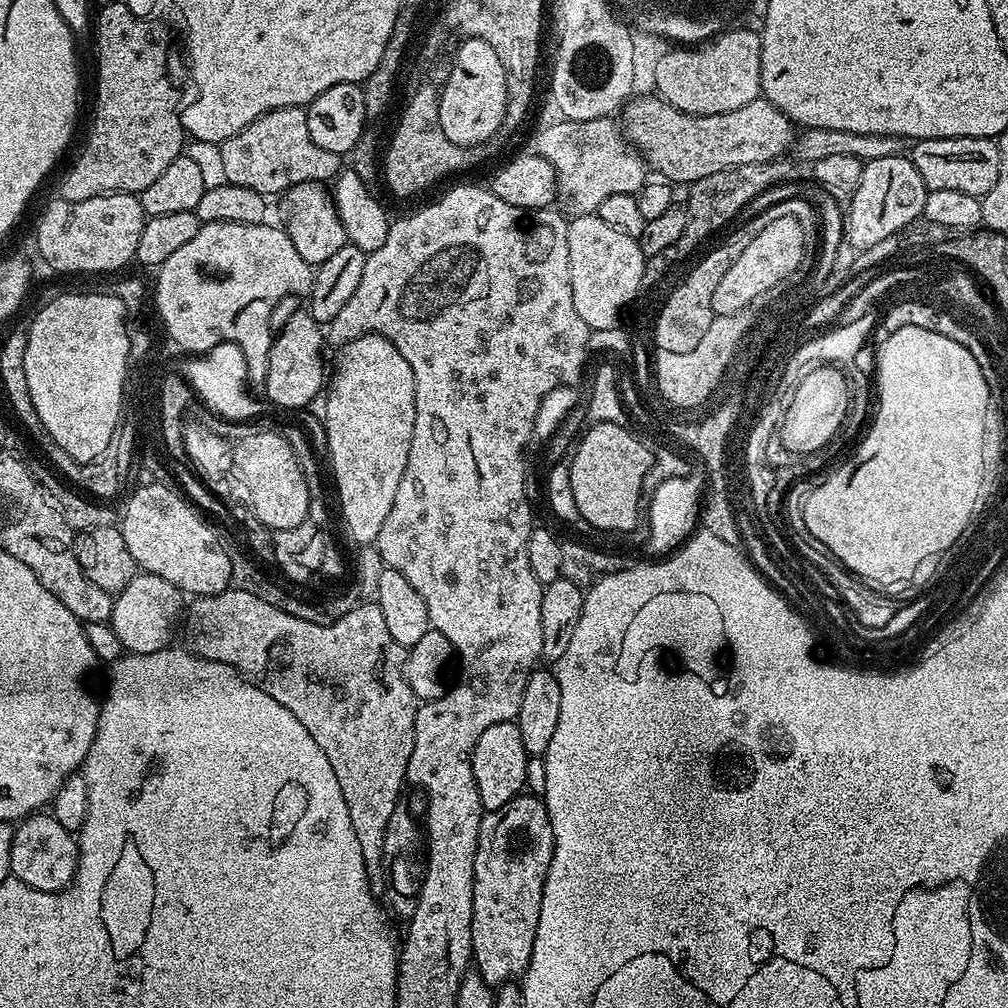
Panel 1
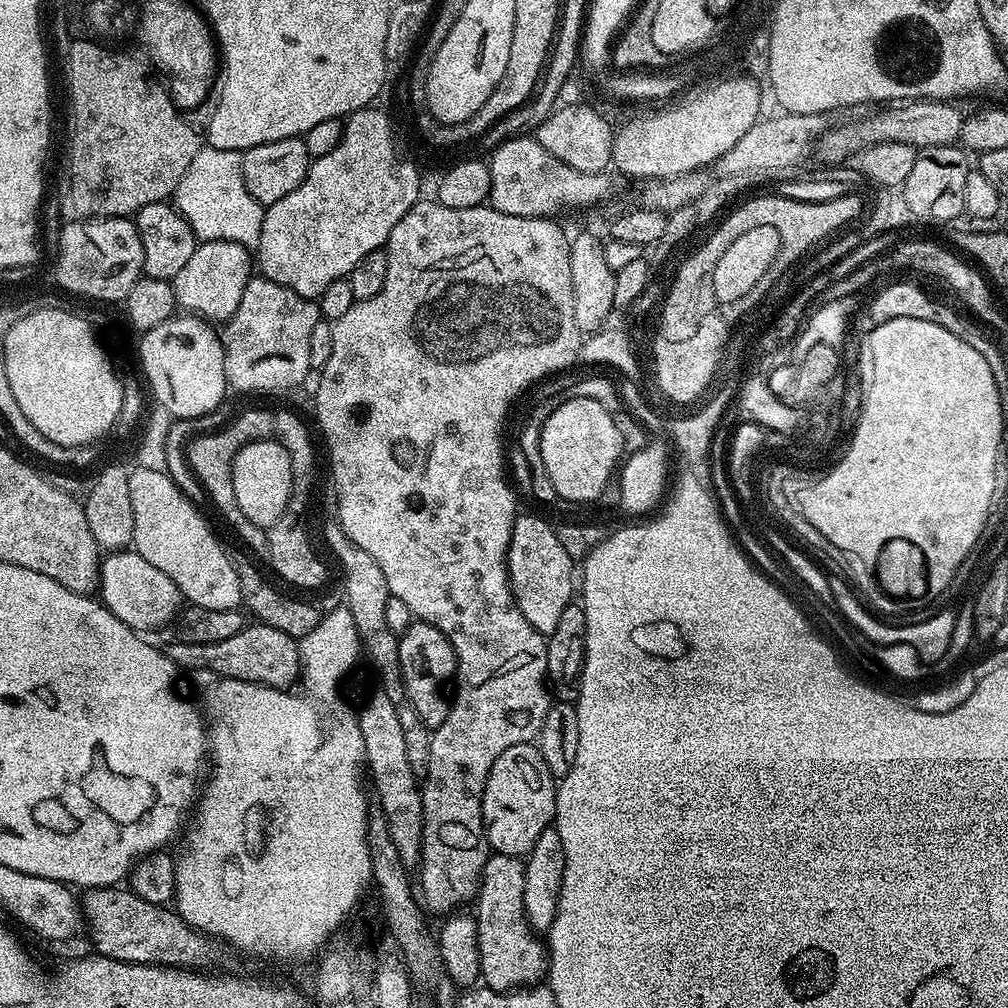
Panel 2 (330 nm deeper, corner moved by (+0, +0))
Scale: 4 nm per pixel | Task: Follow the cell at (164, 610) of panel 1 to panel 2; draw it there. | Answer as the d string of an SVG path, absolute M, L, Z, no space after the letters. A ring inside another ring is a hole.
M135 550L110 552L103 557L100 566L98 596L103 604L105 604L119 620L126 622L126 626L130 626L132 631L141 634L152 634L148 632L156 632L159 628L166 627L171 620L173 623L182 608L182 597L178 586L174 586L174 582L170 582L170 578L166 578L166 574L162 574L162 570L157 570L156 567L150 566L150 562L146 562L146 558L139 556Z

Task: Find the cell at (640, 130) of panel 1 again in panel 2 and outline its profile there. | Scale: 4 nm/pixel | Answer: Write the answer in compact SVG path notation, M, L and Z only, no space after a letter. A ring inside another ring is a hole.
M914 100L899 106L888 106L886 110L876 110L869 120L861 124L840 124L829 127L818 141L818 156L828 166L840 166L847 156L863 153L868 147L878 146L882 142L906 142L914 149L933 148L934 146L953 146L959 141L964 125L965 113L956 109L955 103L946 100Z

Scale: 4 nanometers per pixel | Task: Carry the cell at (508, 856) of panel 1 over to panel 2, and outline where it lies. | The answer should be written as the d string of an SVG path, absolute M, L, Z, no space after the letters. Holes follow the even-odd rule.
M501 852L489 855L480 890L474 901L478 926L478 950L483 987L496 992L511 992L517 988L536 986L548 975L548 953L545 943L533 932L526 918L524 860Z

